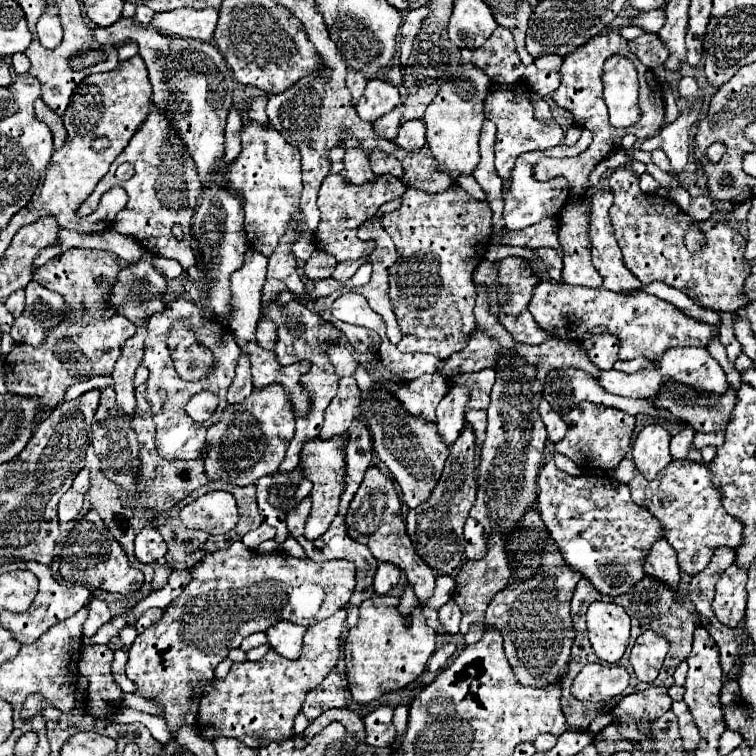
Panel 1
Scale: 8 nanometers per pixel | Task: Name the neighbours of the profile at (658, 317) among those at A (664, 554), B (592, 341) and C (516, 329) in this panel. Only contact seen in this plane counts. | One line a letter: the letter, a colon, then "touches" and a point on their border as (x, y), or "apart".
A: apart
B: touches (605, 332)
C: touches (537, 323)

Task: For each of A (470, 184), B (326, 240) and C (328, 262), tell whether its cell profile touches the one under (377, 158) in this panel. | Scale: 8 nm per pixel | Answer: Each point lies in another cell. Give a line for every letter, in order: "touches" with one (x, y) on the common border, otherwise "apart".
A: apart
B: touches (389, 175)
C: apart

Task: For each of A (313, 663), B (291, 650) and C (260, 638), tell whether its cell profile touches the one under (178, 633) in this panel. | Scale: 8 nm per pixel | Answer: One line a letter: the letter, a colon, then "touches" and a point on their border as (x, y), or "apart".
A: touches (200, 701)
B: touches (288, 621)
C: touches (249, 635)

